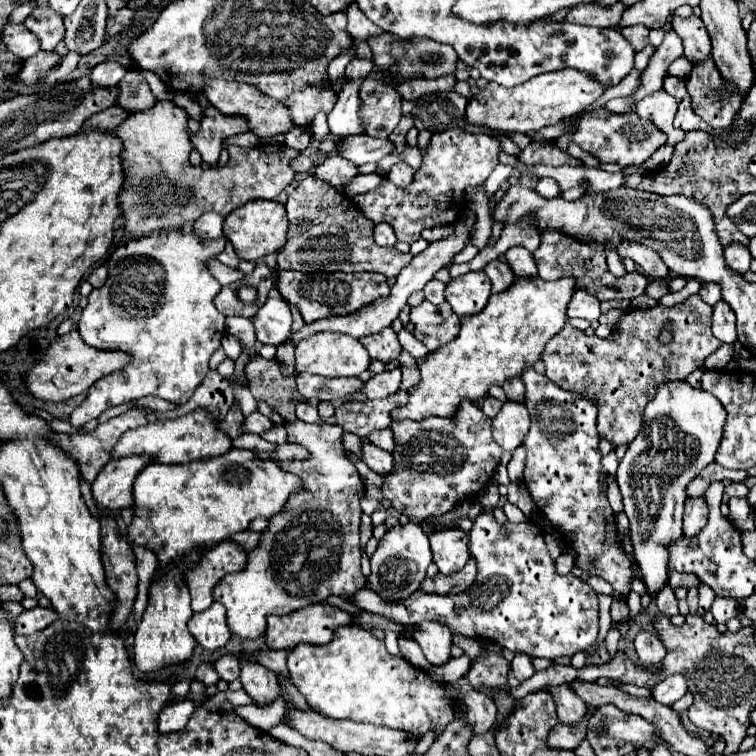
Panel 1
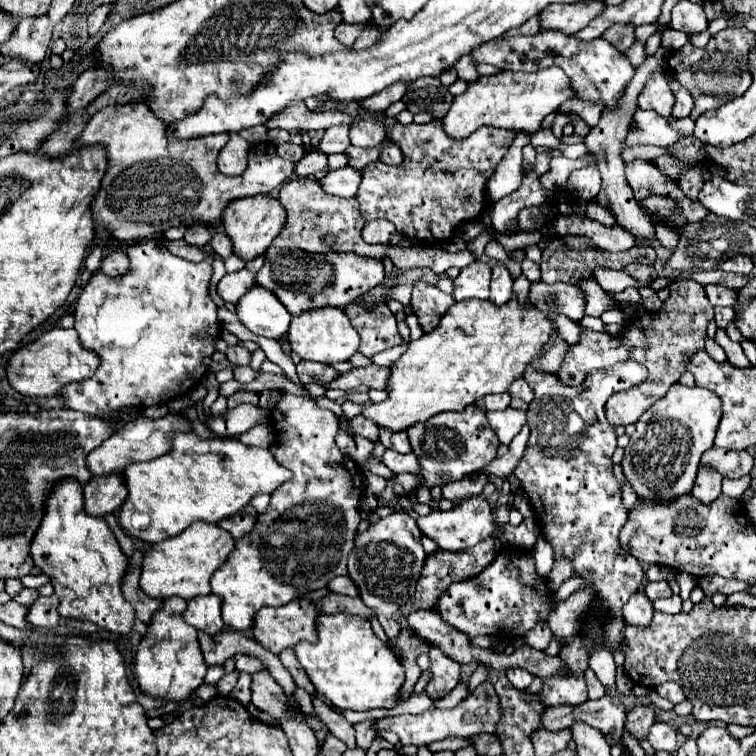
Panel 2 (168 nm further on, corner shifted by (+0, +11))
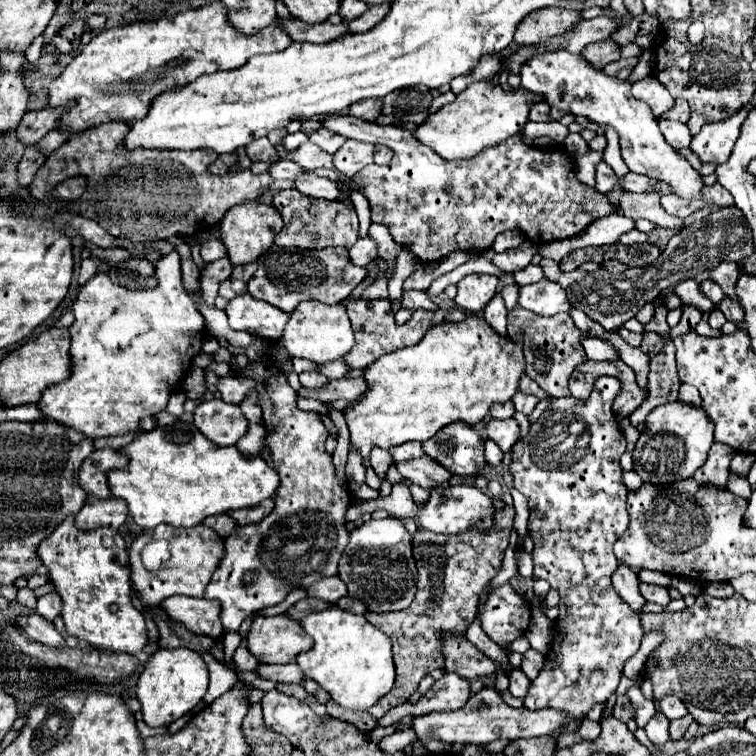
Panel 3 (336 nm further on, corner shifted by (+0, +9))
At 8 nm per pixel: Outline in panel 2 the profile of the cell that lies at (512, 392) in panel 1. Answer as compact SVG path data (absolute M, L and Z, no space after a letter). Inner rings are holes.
M524 378L514 380L514 384L510 384L510 388L508 388L508 394L510 394L512 398L522 398L524 402L532 402L532 398L534 398L532 388L524 382Z

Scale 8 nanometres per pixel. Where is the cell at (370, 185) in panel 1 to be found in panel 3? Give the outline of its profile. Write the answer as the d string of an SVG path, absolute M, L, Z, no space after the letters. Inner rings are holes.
M304 172L296 178L296 188L312 198L324 198L324 200L338 200L342 196L338 182L328 178L318 178L310 172Z

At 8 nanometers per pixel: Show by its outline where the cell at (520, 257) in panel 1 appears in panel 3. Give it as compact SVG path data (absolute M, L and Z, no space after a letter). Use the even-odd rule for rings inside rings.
M526 266L524 270L518 270L514 274L514 280L520 284L520 286L526 286L526 284L534 284L538 280L542 280L544 274L542 274L542 268L540 266Z

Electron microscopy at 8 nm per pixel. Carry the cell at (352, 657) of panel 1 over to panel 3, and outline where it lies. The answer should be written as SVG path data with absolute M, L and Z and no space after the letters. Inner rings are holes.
M330 606L322 612L306 616L302 620L302 628L314 638L314 646L308 652L298 654L296 664L308 678L318 682L336 704L354 712L362 712L388 694L396 678L390 640L364 616Z

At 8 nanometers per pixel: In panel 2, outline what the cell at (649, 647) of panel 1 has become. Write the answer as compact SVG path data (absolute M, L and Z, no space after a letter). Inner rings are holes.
M634 592L628 600L628 604L622 608L622 614L624 614L626 622L632 626L646 626L652 620L654 608L652 608L652 602L646 598L646 594Z

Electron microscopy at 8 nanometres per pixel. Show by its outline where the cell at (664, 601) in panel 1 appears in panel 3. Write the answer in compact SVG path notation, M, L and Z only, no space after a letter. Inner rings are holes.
M640 584L640 592L642 596L648 600L648 602L654 602L654 604L660 604L660 606L668 606L670 602L670 594L668 594L668 588L664 586L656 586L656 584Z

